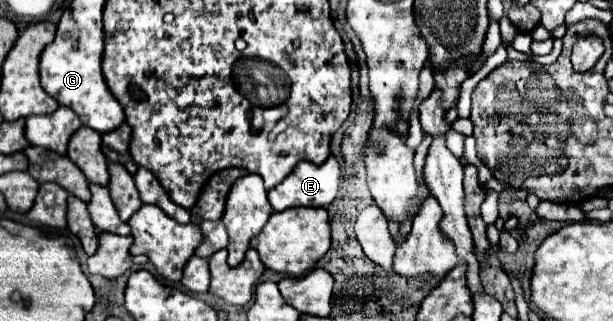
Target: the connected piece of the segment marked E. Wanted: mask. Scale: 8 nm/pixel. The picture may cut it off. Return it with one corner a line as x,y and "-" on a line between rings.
330,155
322,165
300,161
300,165
296,165
296,169
280,185
268,191
268,199
274,211
284,211
290,207
328,207
338,193
338,185
340,185
340,165
336,157

